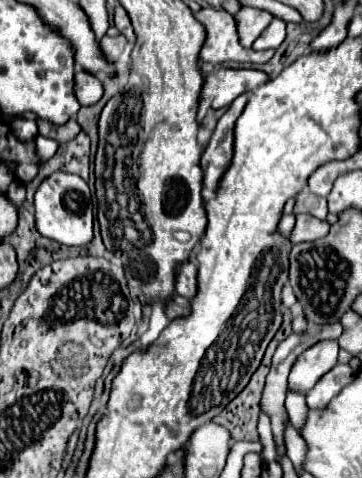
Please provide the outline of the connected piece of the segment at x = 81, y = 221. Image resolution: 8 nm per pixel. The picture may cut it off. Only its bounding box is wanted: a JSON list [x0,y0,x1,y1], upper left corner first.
[35,172,93,246]

